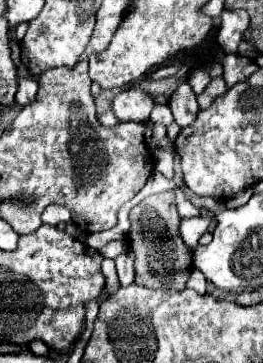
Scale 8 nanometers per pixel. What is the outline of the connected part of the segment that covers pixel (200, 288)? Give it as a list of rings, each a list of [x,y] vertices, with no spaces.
[[[190,273],[190,279],[188,279],[186,287],[198,291],[200,295],[204,295],[206,293],[206,279],[204,279],[204,275],[202,273]]]

